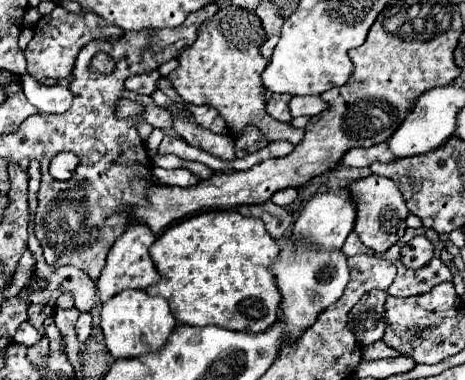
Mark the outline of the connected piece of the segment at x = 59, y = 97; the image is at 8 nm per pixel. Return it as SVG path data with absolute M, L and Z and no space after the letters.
M28 73L22 75L22 89L26 99L40 111L40 113L64 113L72 105L72 93L64 85L46 87L40 85Z

